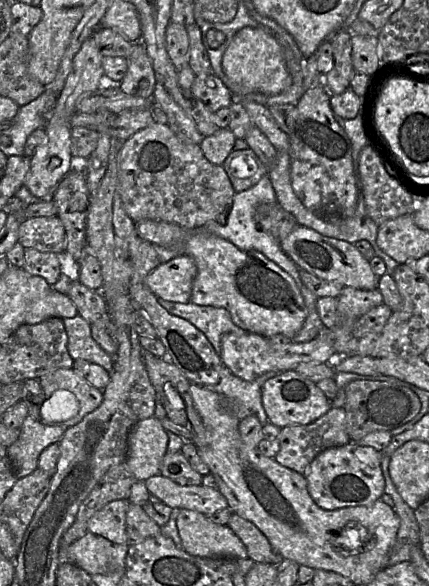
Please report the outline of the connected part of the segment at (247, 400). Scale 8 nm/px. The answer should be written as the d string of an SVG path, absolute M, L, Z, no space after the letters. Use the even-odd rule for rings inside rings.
M225 366L222 377L213 390L229 400L229 411L238 419L255 415L265 425L270 422L262 404L262 386L266 380L276 374L277 372L267 372L253 381L246 381L235 376Z

